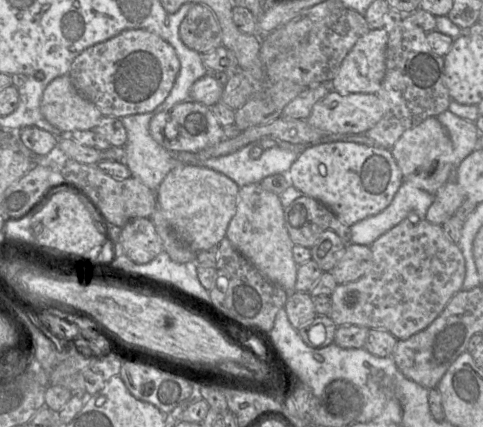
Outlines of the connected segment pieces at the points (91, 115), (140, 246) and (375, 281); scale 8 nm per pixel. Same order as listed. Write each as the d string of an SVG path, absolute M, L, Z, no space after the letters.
M68 74L47 85L40 110L44 118L62 132L92 130L103 117L100 110L75 89Z
M136 218L122 227L121 246L136 264L146 264L155 259L162 251L159 237L151 218Z
M405 218L398 225L381 235L371 245L372 267L360 279L338 285L331 298L329 317L339 326L358 325L369 329L383 329L399 341L428 327L444 310L451 298L460 290L465 279L465 259L458 245L444 234L442 226L426 219L412 223Z

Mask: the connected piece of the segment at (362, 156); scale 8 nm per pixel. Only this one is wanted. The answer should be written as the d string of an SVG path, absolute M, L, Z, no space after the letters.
M344 141L305 146L287 177L292 186L325 204L348 227L383 211L404 181L390 149Z

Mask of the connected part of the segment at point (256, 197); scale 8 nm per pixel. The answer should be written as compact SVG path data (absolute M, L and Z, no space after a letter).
M248 184L239 188L236 211L226 232L232 245L244 255L270 282L294 292L298 264L293 258L293 247L284 223L284 207L279 195L263 189L260 184Z

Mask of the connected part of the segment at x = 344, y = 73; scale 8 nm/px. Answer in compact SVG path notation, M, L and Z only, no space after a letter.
M384 28L370 30L360 37L342 61L330 89L341 95L377 94L386 73L388 39Z

